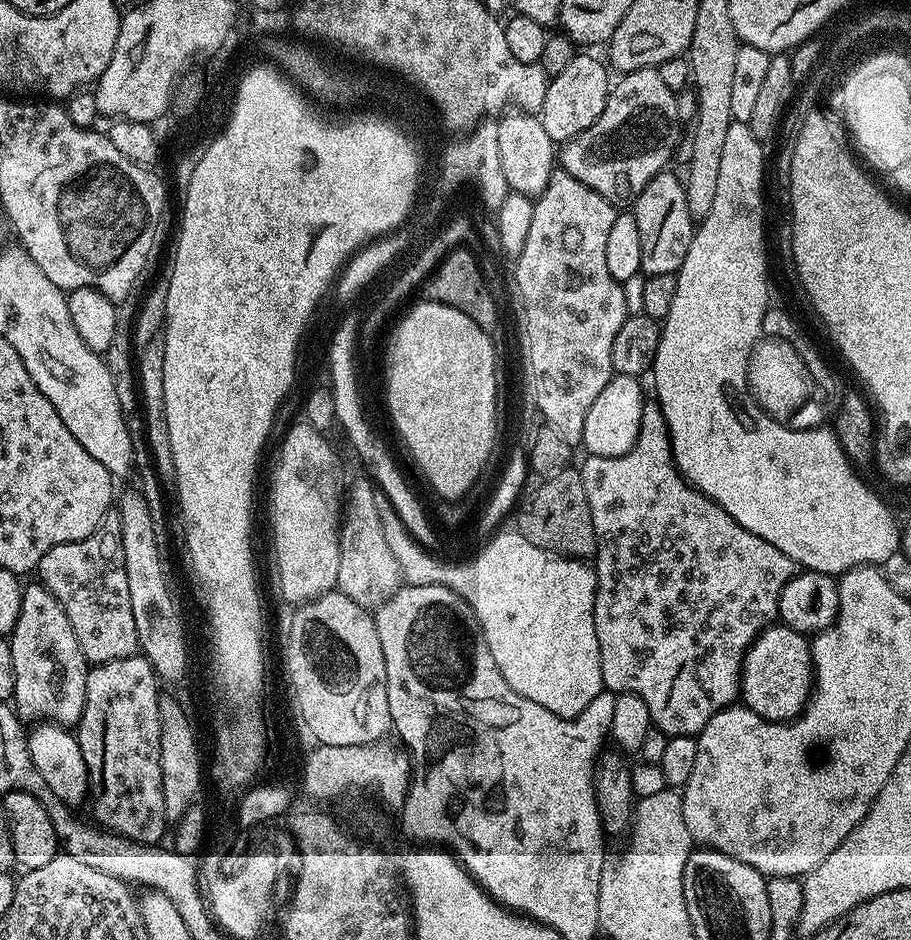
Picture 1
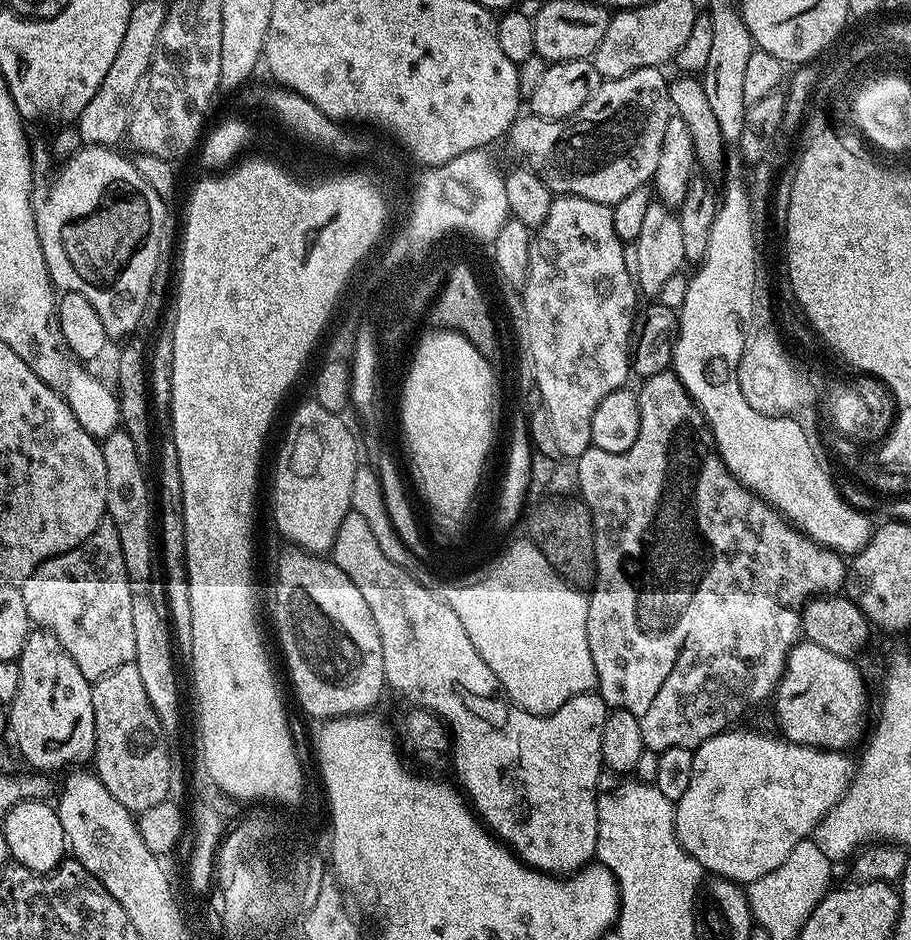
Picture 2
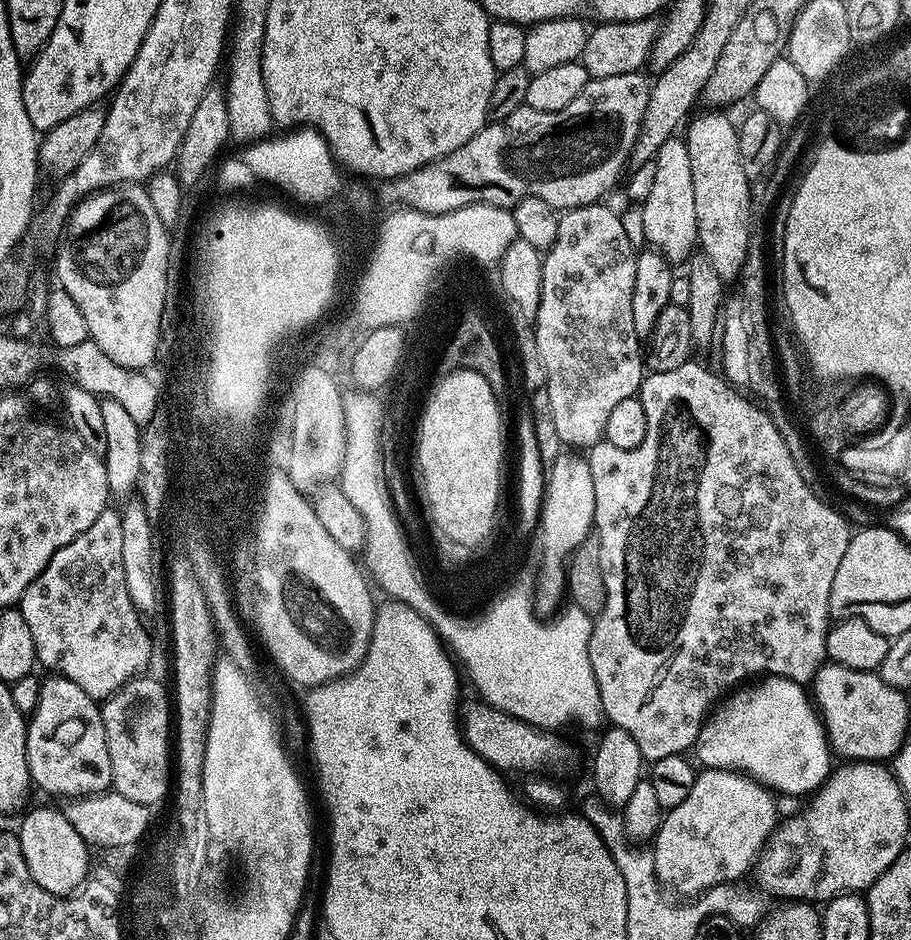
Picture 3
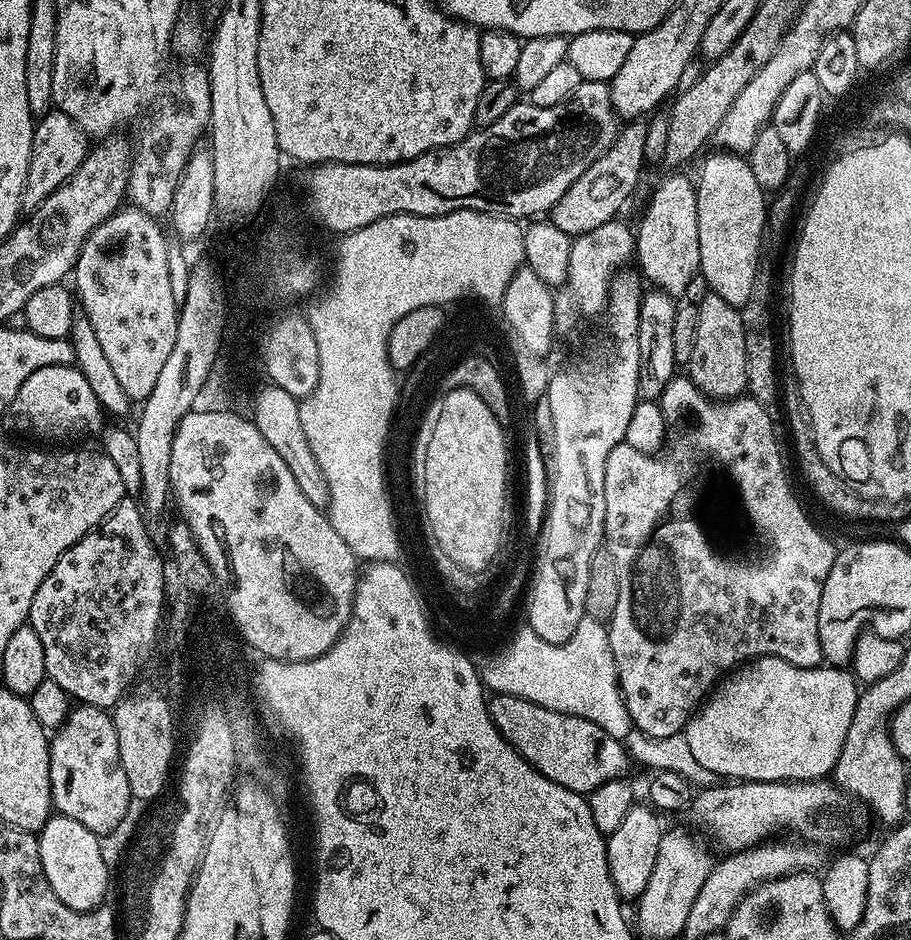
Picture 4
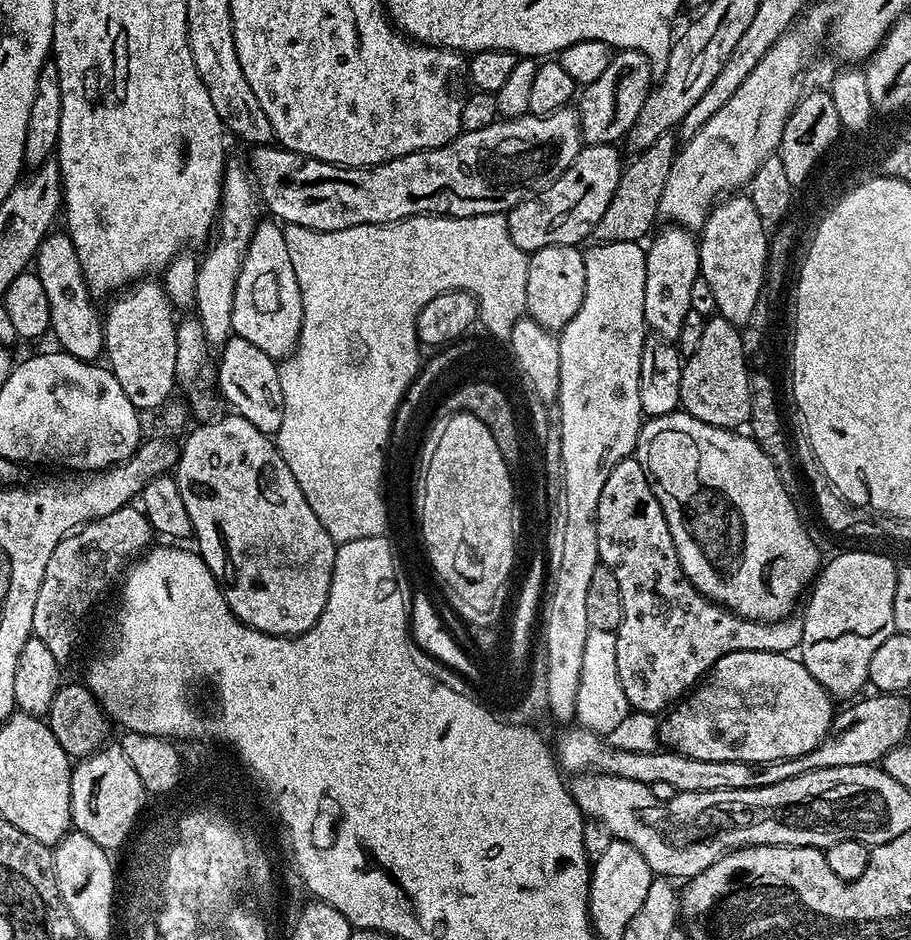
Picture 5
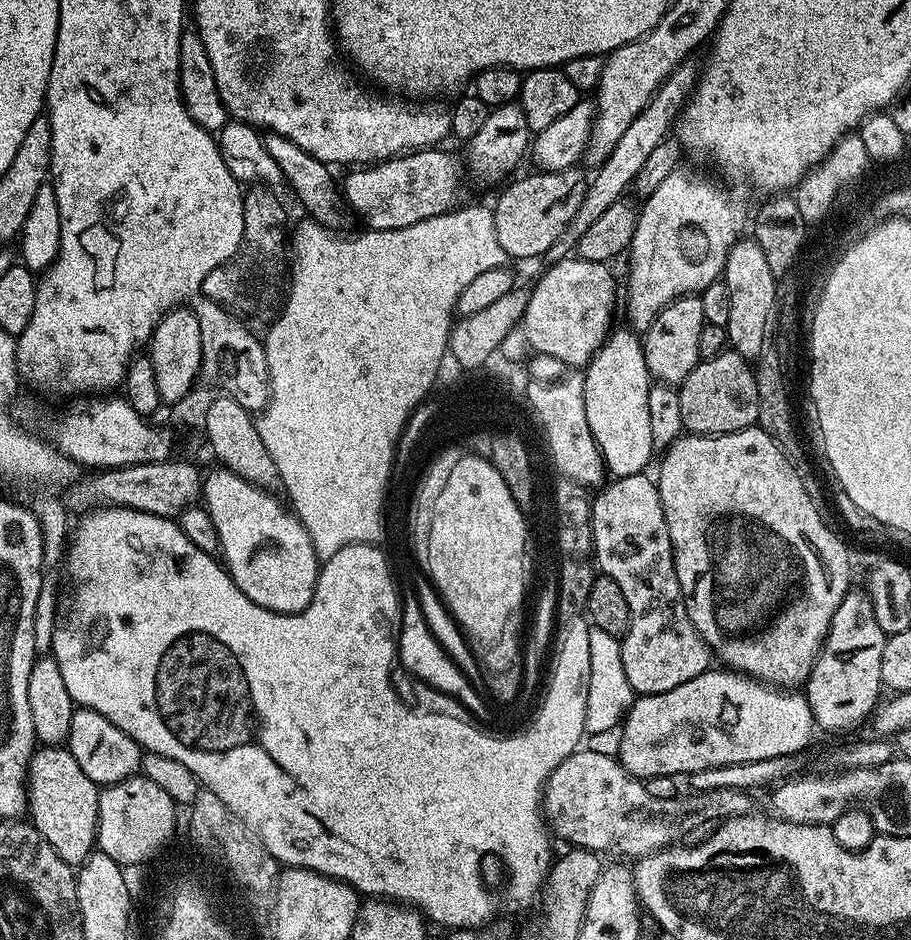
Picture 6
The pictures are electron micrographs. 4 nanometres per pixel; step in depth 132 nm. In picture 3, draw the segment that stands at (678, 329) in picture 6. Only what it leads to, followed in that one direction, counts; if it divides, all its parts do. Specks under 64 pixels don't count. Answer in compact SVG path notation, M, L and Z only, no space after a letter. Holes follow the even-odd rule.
M679 135L671 136L666 142L662 142L654 159L654 187L650 190L650 198L642 201L644 213L640 216L644 223L644 236L652 243L649 245L670 262L684 262L693 255L698 244L694 214L694 178L690 178L690 150L687 139Z

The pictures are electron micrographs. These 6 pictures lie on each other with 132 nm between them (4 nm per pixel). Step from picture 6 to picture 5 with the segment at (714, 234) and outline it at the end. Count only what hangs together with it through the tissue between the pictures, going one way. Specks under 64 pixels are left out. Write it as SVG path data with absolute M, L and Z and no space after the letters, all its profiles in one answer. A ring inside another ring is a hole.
M803 22L783 32L778 42L766 50L762 62L754 66L746 82L734 90L734 98L730 98L730 102L726 102L726 106L722 106L722 110L718 110L718 114L694 134L694 138L683 141L662 189L661 221L689 230L703 228L706 218L725 193L743 189L754 178L758 166L762 166L766 158L777 155L782 130L800 102L800 75L811 62L812 51L825 32L823 23Z

